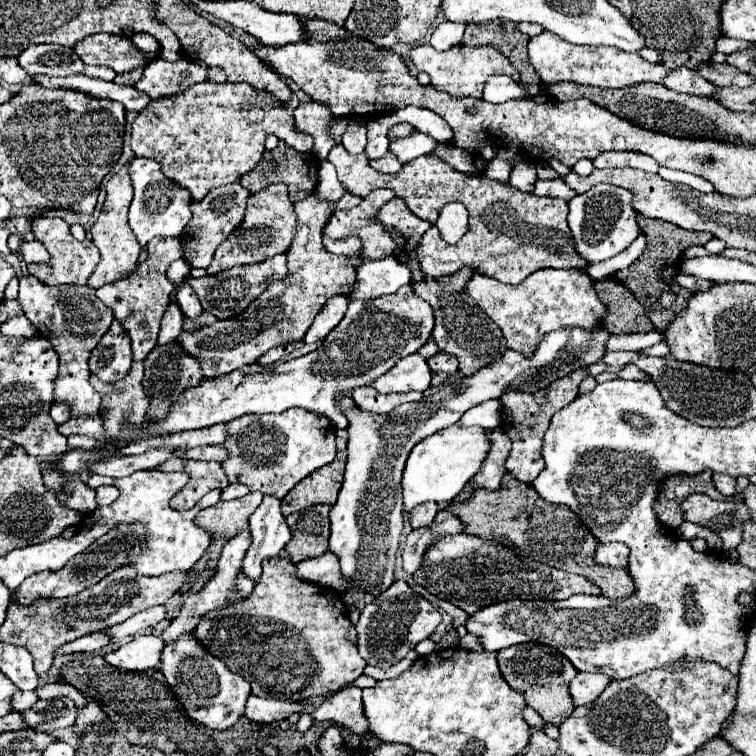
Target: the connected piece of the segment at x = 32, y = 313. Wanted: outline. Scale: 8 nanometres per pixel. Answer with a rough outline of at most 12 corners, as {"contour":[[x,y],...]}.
{"contour":[[19,279],[25,317],[59,355],[53,403],[99,413],[89,355],[111,311],[89,285]]}

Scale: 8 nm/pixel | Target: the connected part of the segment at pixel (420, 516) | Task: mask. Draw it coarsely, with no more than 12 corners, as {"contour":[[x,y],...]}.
{"contour":[[421,503],[409,513],[413,529],[431,525],[437,503]]}

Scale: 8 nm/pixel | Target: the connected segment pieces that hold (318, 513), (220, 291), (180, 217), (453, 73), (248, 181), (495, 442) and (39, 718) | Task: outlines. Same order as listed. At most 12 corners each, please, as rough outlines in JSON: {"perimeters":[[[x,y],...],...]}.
{"perimeters":[[[331,505],[291,513],[293,563],[327,551]],[[287,253],[259,265],[189,279],[205,311],[235,317],[271,281]],[[155,159],[129,161],[129,225],[147,247],[179,237],[191,195]],[[457,45],[409,51],[435,89],[481,99],[489,75],[519,73],[497,49]],[[279,145],[241,177],[251,193],[279,181],[291,201],[317,185],[317,159]],[[487,429],[491,439],[479,473],[453,499],[463,503],[479,487],[499,489],[507,473],[511,439],[503,429]],[[67,697],[39,699],[23,713],[35,731],[51,733],[75,723]]]}

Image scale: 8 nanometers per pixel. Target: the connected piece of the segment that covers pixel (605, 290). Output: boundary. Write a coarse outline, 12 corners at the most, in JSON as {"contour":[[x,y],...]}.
{"contour":[[613,279],[595,281],[609,333],[653,331],[645,307]]}

